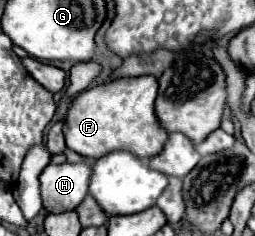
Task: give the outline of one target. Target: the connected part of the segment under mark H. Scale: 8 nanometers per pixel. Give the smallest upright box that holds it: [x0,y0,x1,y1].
[40,161,92,213]

